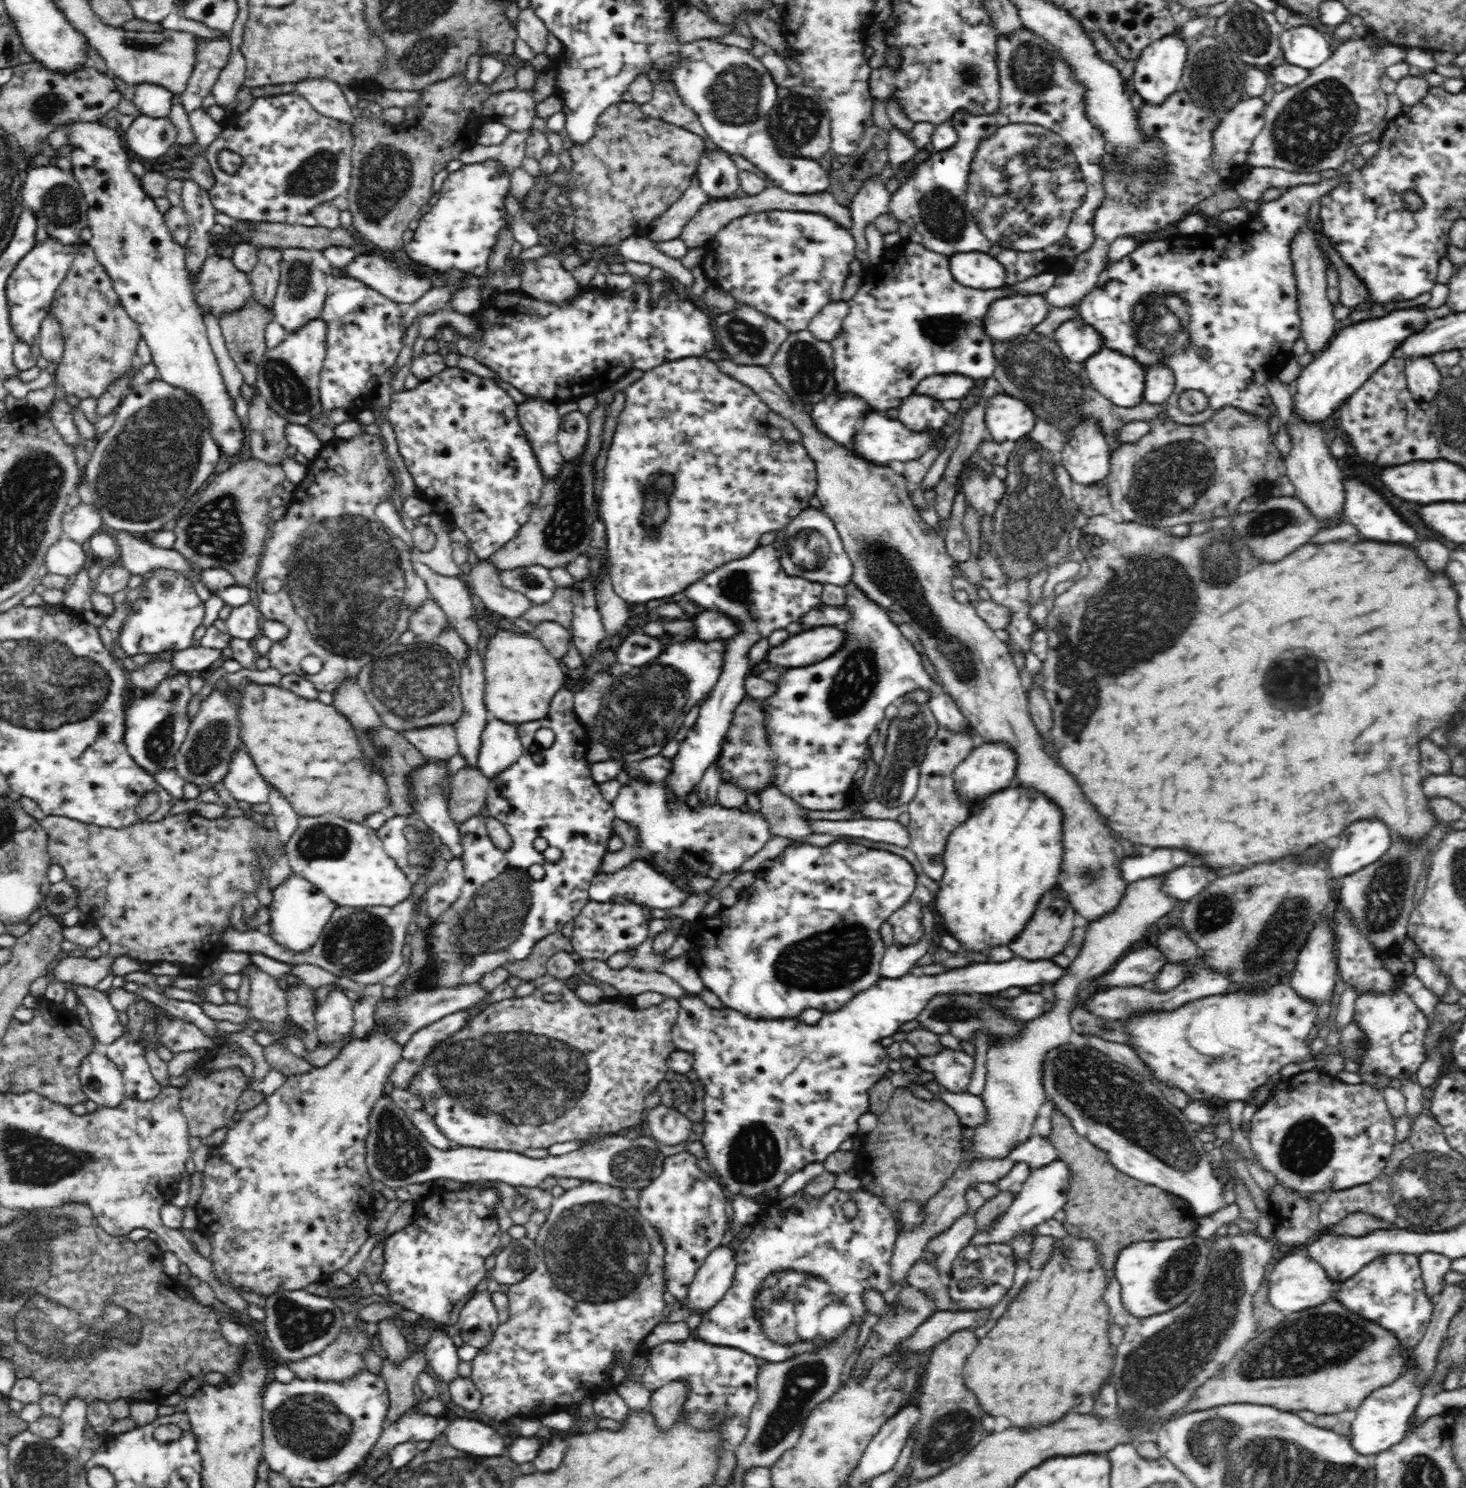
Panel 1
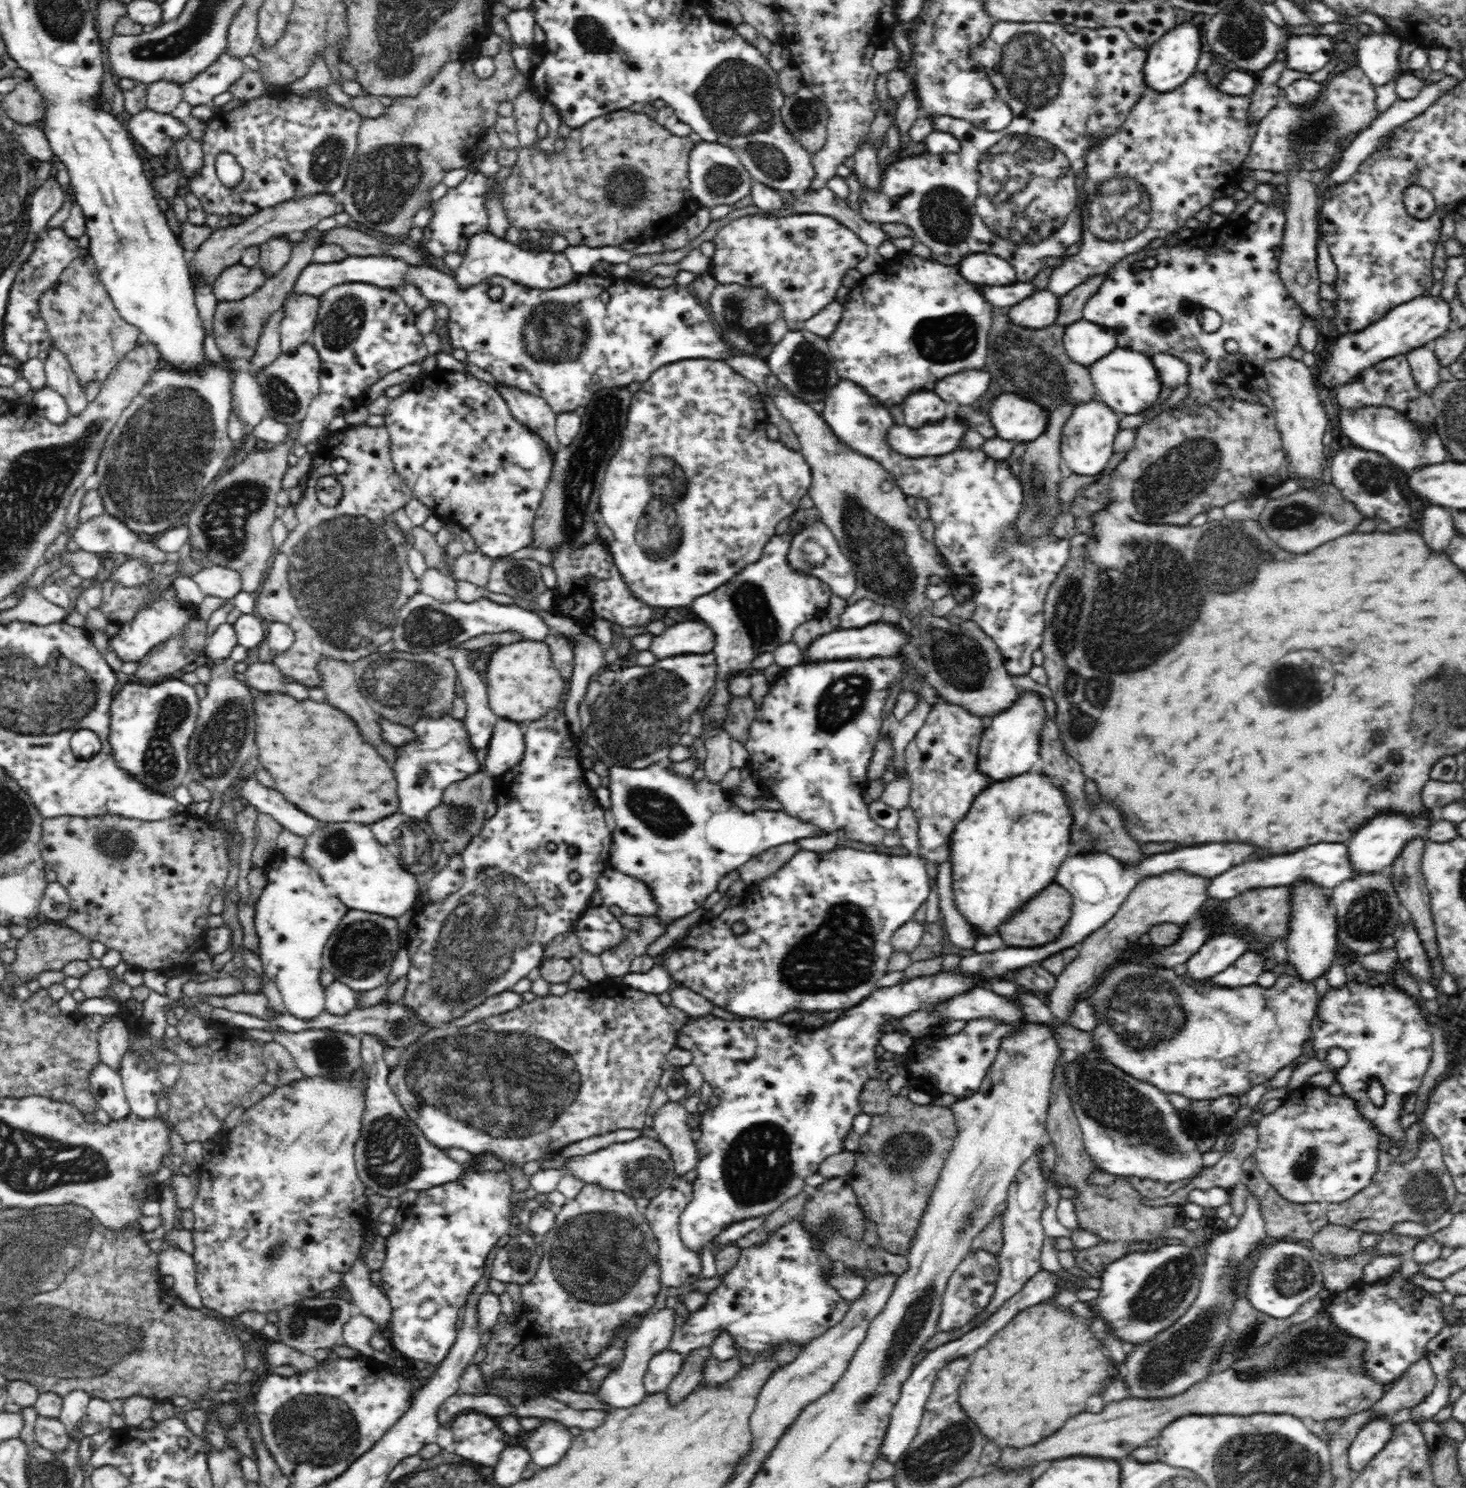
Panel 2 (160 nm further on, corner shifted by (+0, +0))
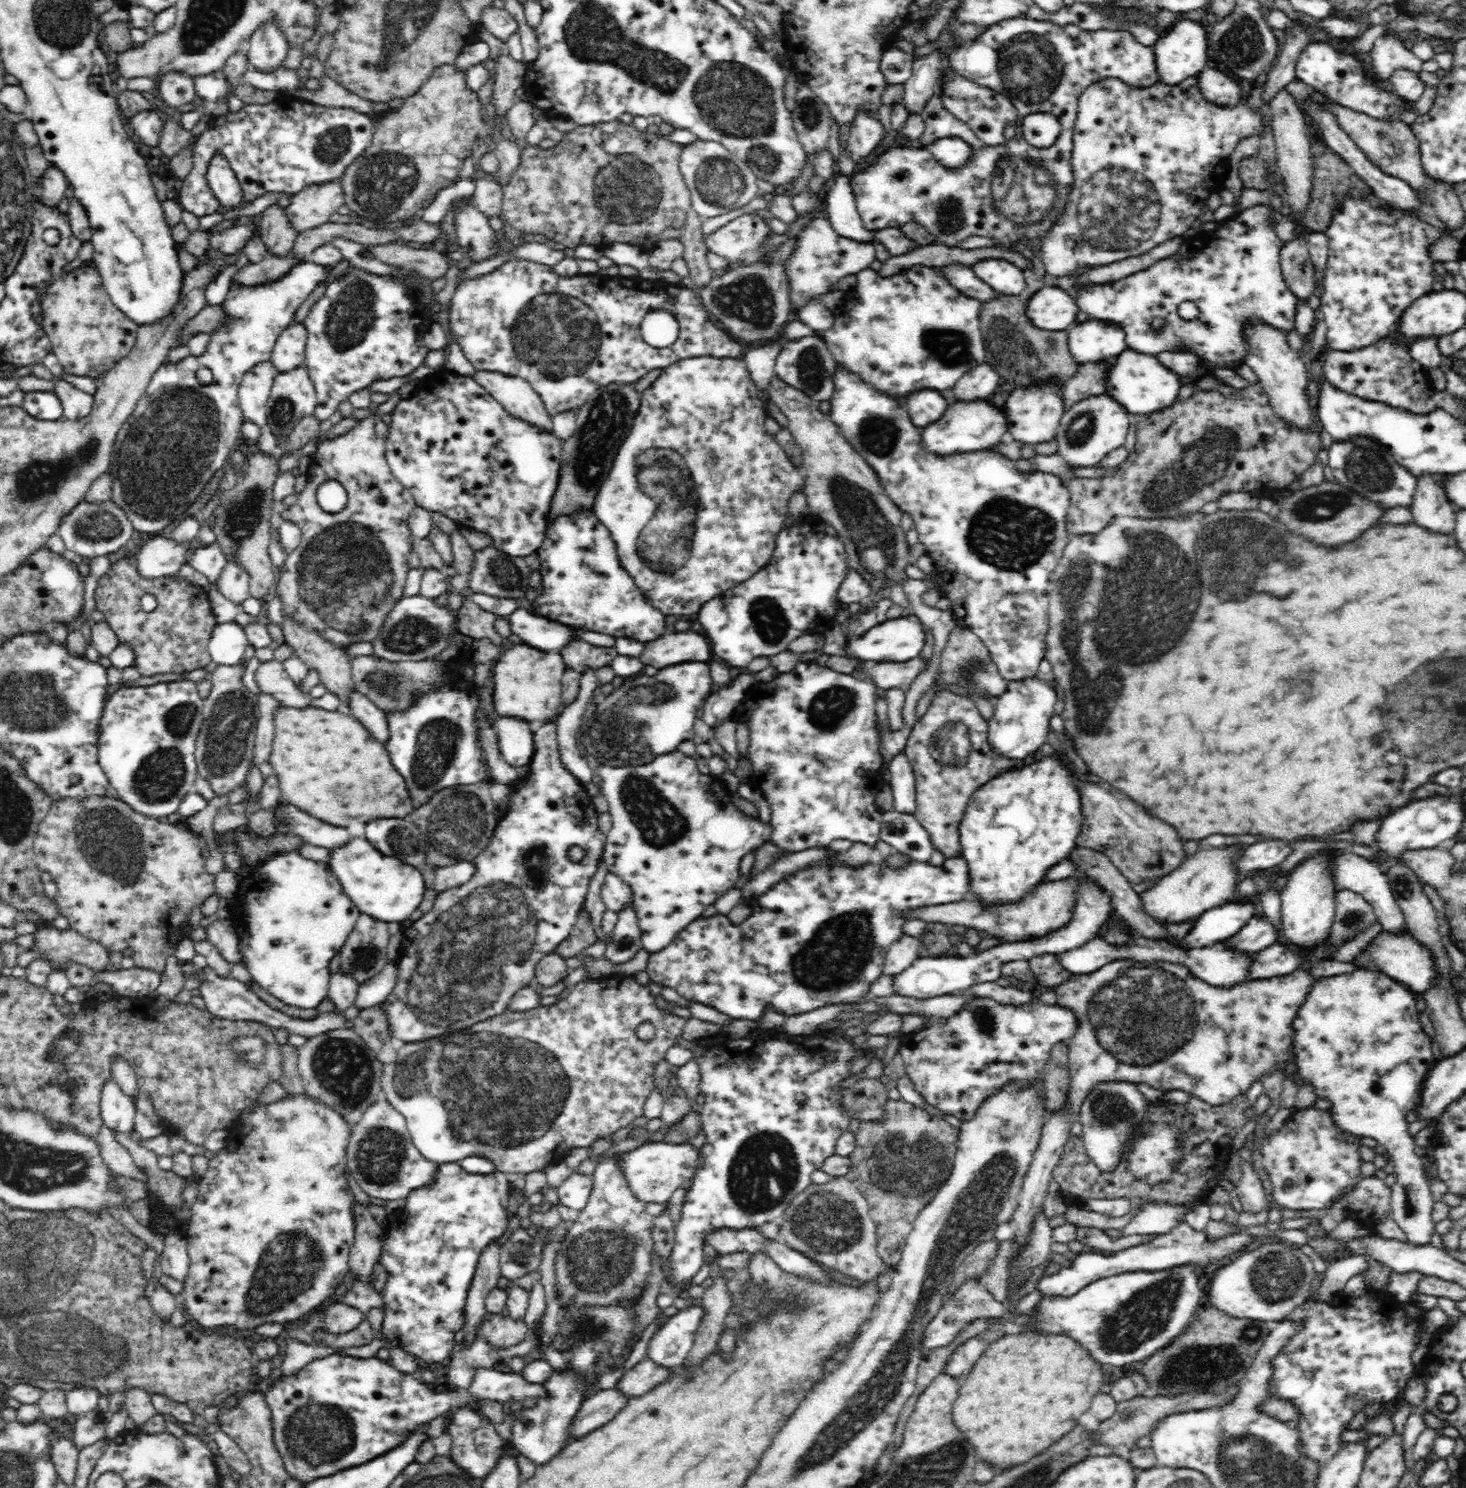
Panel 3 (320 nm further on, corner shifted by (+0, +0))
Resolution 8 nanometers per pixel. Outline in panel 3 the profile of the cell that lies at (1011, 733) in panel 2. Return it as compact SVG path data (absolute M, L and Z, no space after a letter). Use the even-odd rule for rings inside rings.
M1036 676L1021 681L1009 681L1008 690L993 702L994 713L988 720L987 742L996 755L1022 761L1028 754L1039 756L1040 746L1047 741L1050 718L1056 706L1056 687L1051 677Z

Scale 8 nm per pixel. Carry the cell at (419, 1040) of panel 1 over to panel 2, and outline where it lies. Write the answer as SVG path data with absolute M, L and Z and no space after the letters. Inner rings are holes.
M505 991L497 996L488 998L482 1005L470 1010L462 1019L452 1020L449 1024L452 1026L471 1026L476 1021L506 1013L508 1010L512 1010L523 1003L522 994Z

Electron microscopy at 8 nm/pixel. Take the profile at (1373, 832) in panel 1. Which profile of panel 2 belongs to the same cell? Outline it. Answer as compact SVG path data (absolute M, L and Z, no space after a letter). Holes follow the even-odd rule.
M1398 814L1378 815L1367 821L1351 834L1350 839L1346 842L1347 845L1347 862L1352 871L1360 874L1376 872L1379 870L1387 870L1398 854L1402 852L1403 844L1412 837L1424 835L1424 839L1428 840L1428 828L1431 824L1437 821L1437 817L1429 822L1427 818L1418 816L1416 820L1407 820L1405 816Z

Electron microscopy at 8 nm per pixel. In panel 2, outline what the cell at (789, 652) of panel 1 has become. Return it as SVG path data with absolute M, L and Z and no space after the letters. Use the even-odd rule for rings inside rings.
M884 621L870 624L865 628L854 628L854 630L838 630L830 632L828 636L820 636L818 642L812 642L804 653L804 662L818 662L825 660L854 660L855 658L872 656L891 656L898 653L902 648L909 648L904 635L898 628L890 627Z

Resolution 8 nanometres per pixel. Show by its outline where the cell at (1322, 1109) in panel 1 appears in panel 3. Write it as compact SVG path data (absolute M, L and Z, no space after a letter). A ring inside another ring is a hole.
M1300 1110L1284 1124L1284 1128L1274 1134L1272 1138L1262 1140L1262 1162L1263 1168L1274 1188L1270 1191L1273 1202L1278 1207L1291 1208L1292 1210L1312 1210L1313 1208L1329 1208L1337 1196L1348 1192L1362 1180L1360 1166L1363 1160L1358 1154L1358 1148L1366 1143L1360 1136L1354 1136L1352 1132L1345 1132L1336 1123L1333 1117L1333 1110Z

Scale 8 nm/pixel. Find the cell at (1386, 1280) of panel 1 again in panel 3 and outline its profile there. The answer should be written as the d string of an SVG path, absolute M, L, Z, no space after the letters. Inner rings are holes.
M1364 1287L1364 1296L1358 1296L1358 1298L1351 1298L1344 1294L1343 1291L1337 1292L1336 1297L1333 1302L1312 1302L1312 1300L1308 1300L1305 1303L1302 1303L1300 1307L1296 1308L1296 1310L1290 1312L1290 1314L1284 1318L1285 1320L1293 1320L1293 1322L1302 1322L1304 1319L1303 1325L1297 1333L1294 1333L1289 1341L1280 1349L1277 1355L1274 1355L1274 1358L1271 1358L1272 1368L1273 1368L1273 1380L1272 1380L1272 1389L1281 1393L1282 1397L1289 1398L1296 1403L1297 1407L1300 1407L1301 1412L1304 1413L1304 1416L1300 1418L1300 1420L1296 1421L1298 1423L1297 1428L1300 1428L1301 1436L1304 1437L1305 1446L1303 1447L1303 1452L1305 1454L1309 1454L1309 1456L1313 1456L1315 1460L1318 1460L1321 1466L1324 1466L1324 1462L1326 1460L1332 1459L1340 1449L1344 1449L1346 1445L1340 1441L1340 1434L1344 1432L1346 1429L1346 1424L1358 1414L1358 1412L1362 1411L1364 1406L1368 1406L1368 1404L1382 1404L1385 1401L1394 1401L1402 1392L1402 1388L1406 1386L1408 1380L1412 1376L1415 1376L1419 1371L1419 1367L1412 1363L1412 1352L1415 1349L1416 1342L1418 1342L1418 1328L1426 1328L1426 1311L1422 1309L1422 1304L1418 1304L1418 1291L1415 1290L1414 1296L1410 1295L1408 1300L1398 1300L1397 1296L1392 1296L1389 1292L1386 1292L1383 1288L1372 1288L1372 1290L1368 1290L1368 1288ZM1404 1306L1414 1306L1416 1310L1420 1310L1420 1316L1418 1318L1410 1318L1410 1316L1406 1316L1406 1312L1404 1312Z

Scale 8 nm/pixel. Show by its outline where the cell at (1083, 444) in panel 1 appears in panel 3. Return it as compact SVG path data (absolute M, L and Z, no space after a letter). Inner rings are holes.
M1106 392L1079 400L1064 411L1062 420L1059 421L1058 432L1054 438L1058 443L1058 454L1074 468L1096 467L1108 452L1124 446L1133 420L1129 412Z

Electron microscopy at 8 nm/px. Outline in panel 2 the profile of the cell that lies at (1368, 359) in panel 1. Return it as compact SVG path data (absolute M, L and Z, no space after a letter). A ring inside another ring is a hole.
M1424 295L1410 302L1391 308L1383 317L1374 324L1367 325L1364 329L1346 332L1346 336L1338 338L1328 350L1326 362L1320 372L1320 384L1330 388L1346 386L1357 382L1366 368L1373 367L1381 360L1392 358L1396 355L1406 355L1415 348L1425 346L1428 342L1440 338L1443 332L1450 328L1450 303L1439 296Z

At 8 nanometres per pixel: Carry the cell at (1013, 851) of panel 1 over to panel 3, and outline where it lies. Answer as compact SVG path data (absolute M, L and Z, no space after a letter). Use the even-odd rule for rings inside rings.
M1039 755L1033 764L1012 769L998 775L996 779L989 780L970 797L962 822L958 826L959 856L965 862L969 874L967 894L971 894L974 900L980 900L981 906L994 904L994 902L1016 902L1024 898L1036 884L1044 880L1046 876L1044 872L1048 872L1050 867L1060 861L1064 861L1070 851L1077 846L1076 838L1080 834L1082 820L1080 792L1074 780L1068 776L1068 770L1056 755Z

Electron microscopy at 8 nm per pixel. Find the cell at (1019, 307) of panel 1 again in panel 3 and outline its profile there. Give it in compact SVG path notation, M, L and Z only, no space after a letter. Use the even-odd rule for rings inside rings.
M1054 286L1044 287L1030 297L1023 314L1035 327L1048 331L1072 327L1076 318L1081 318L1076 316L1080 313L1074 298Z

